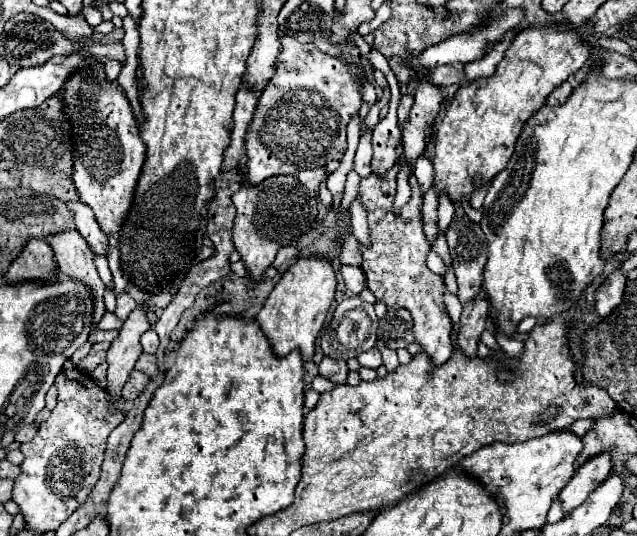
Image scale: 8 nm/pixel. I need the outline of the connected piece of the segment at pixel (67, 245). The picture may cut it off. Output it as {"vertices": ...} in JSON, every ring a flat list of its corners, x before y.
{"vertices":[[68,231,60,235,52,235,48,243,54,249,56,263,60,267,60,273,74,281,82,281,92,299,94,299,94,311,92,311,92,329,98,325,102,315,106,313,104,309,104,283,98,277,96,265,94,265,94,255,84,241,84,237,78,231]]}

